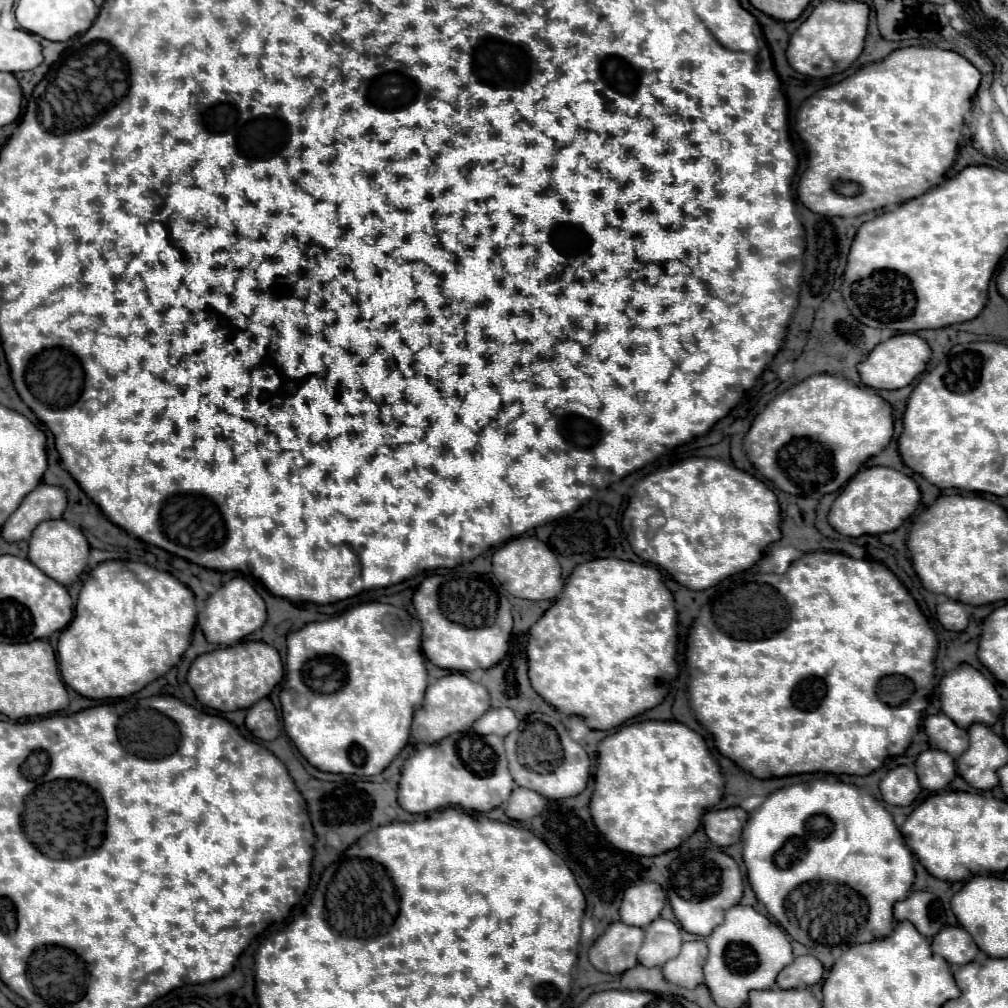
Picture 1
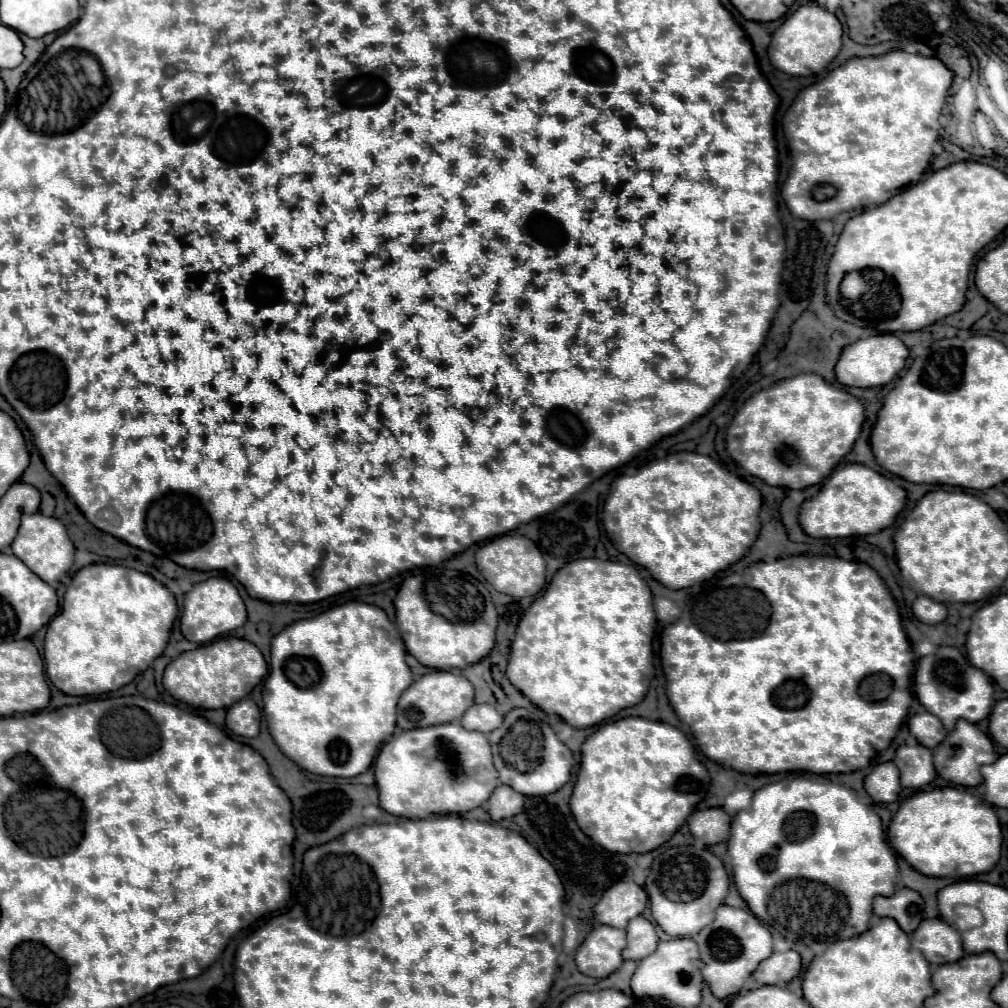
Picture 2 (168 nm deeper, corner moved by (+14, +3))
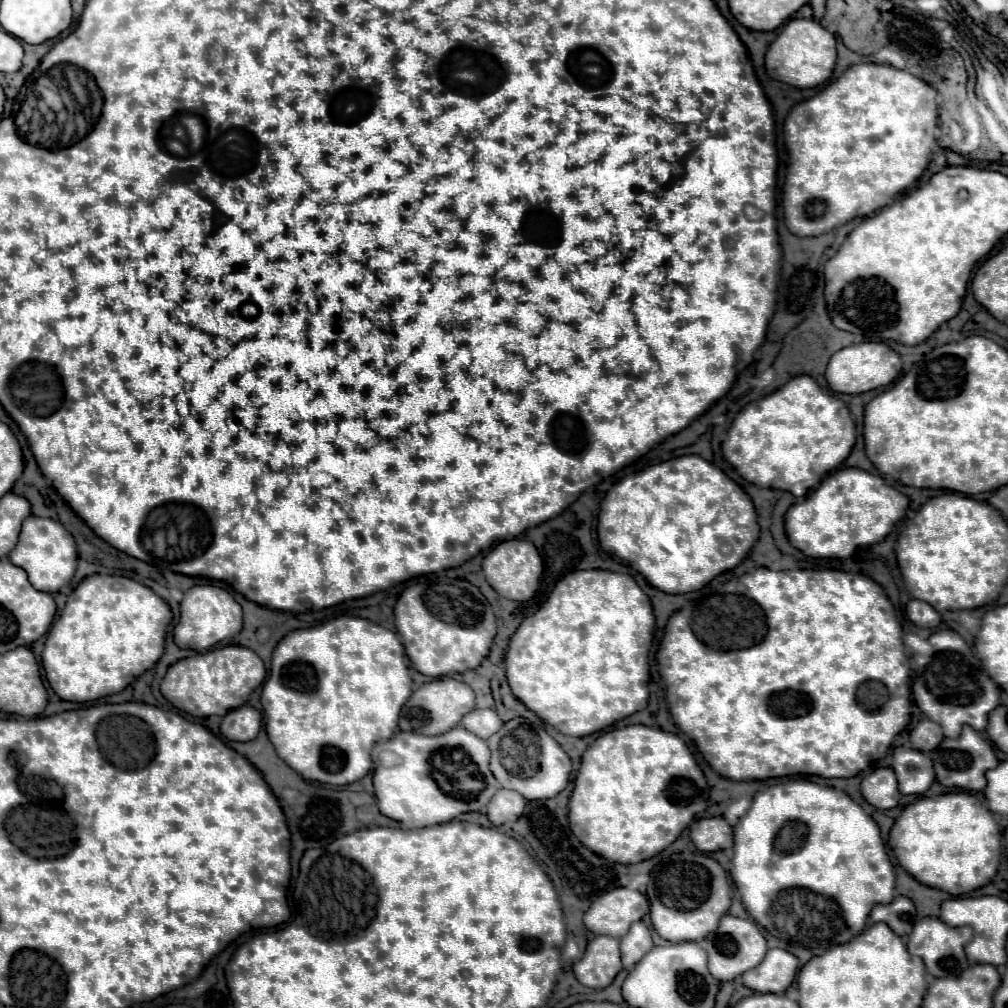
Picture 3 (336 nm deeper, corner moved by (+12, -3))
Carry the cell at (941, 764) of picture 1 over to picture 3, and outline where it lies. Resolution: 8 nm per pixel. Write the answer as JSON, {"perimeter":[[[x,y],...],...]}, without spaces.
{"perimeter":[[[906,747],[894,749],[892,769],[898,777],[898,789],[904,795],[922,795],[934,783],[932,759],[922,751]]]}

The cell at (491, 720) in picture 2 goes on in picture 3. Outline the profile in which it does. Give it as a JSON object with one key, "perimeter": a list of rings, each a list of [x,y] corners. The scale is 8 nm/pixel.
{"perimeter":[[[474,709],[474,713],[468,713],[462,719],[462,727],[482,739],[488,739],[490,735],[494,735],[502,725],[504,723],[500,721],[494,709]]]}

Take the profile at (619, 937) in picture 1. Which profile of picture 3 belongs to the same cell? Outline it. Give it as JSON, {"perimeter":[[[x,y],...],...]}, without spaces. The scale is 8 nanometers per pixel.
{"perimeter":[[[606,935],[594,937],[586,947],[584,957],[578,963],[574,963],[576,979],[582,985],[594,989],[608,987],[620,971],[620,941]]]}

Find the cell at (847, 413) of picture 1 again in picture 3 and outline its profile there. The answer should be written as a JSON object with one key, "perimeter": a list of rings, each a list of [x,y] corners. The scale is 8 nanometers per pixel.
{"perimeter":[[[800,375],[788,381],[778,391],[746,405],[738,413],[738,421],[734,419],[732,427],[728,429],[728,437],[722,443],[722,451],[724,459],[732,467],[736,467],[736,471],[746,481],[758,487],[790,491],[794,497],[804,497],[810,489],[820,485],[826,473],[830,473],[832,469],[844,463],[844,459],[850,455],[854,447],[854,439],[856,439],[856,427],[848,407],[834,395],[826,393],[812,377]]]}

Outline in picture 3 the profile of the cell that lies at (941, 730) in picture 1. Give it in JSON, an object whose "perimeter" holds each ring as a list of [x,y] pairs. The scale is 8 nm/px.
{"perimeter":[[[922,719],[912,731],[910,731],[910,743],[914,749],[930,753],[942,743],[942,727],[930,719]]]}

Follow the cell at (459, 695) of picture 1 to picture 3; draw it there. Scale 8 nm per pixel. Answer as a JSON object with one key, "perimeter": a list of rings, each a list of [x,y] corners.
{"perimeter":[[[440,677],[436,681],[424,683],[410,695],[400,713],[400,729],[422,735],[446,733],[446,729],[458,725],[462,717],[468,715],[470,711],[474,711],[474,691],[462,681],[456,681],[452,677]]]}

